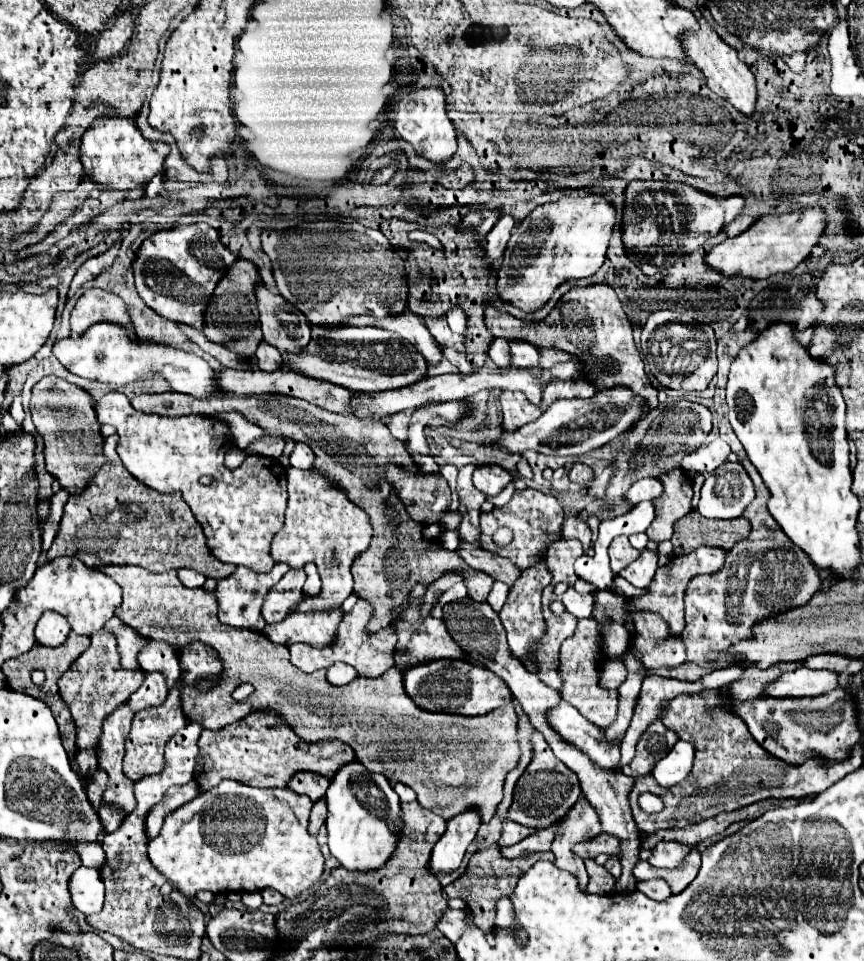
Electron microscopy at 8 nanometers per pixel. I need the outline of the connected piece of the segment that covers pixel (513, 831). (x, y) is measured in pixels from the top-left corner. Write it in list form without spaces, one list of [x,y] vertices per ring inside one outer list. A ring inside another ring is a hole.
[[[504,821],[504,831],[502,831],[502,837],[500,837],[500,845],[514,845],[514,843],[526,839],[528,835],[532,835],[530,827],[518,825],[514,821]]]

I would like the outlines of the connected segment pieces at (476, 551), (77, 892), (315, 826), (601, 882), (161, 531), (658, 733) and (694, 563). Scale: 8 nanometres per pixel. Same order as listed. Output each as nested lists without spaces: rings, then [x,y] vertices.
[[[460,539],[460,557],[476,571],[482,571],[486,575],[490,575],[494,581],[502,581],[506,583],[508,587],[514,585],[514,581],[520,577],[520,571],[516,571],[516,565],[510,563],[508,559],[504,557],[498,557],[490,551],[484,551],[482,547],[478,545],[472,545],[472,543],[466,543]]]
[[[80,866],[68,881],[68,891],[72,897],[72,905],[84,915],[102,909],[104,887],[102,887],[100,870]]]
[[[320,799],[314,807],[312,807],[312,813],[310,813],[310,835],[318,835],[322,823],[326,819],[326,805],[324,805],[324,799]]]
[[[584,859],[586,863],[586,871],[588,871],[588,885],[586,885],[586,891],[588,893],[596,893],[596,895],[610,895],[614,891],[614,879],[612,875],[602,867],[598,865],[594,859]]]
[[[114,435],[106,439],[104,455],[110,459],[110,467],[102,467],[104,471],[98,471],[90,479],[90,487],[82,495],[68,499],[48,559],[76,555],[86,567],[98,567],[100,561],[110,561],[110,565],[126,563],[148,571],[188,567],[212,579],[224,579],[234,573],[234,565],[218,563],[208,553],[206,537],[178,491],[160,493],[134,479],[118,461]]]
[[[658,719],[658,723],[652,723],[646,729],[646,735],[642,735],[634,761],[630,765],[626,765],[622,769],[622,773],[630,775],[630,777],[650,775],[654,771],[656,763],[670,753],[670,749],[676,745],[676,741],[678,741],[678,735],[674,731],[670,731],[668,727],[664,727],[664,723]]]
[[[698,547],[696,551],[692,551],[692,553],[688,553],[688,555],[676,555],[676,557],[672,557],[666,567],[658,567],[658,571],[656,571],[656,575],[654,575],[654,583],[650,583],[648,591],[646,591],[644,595],[640,595],[640,597],[626,599],[626,607],[628,607],[626,627],[630,629],[630,633],[632,633],[632,629],[634,629],[634,625],[632,625],[632,613],[634,613],[638,607],[650,607],[650,611],[658,611],[658,613],[666,619],[666,623],[670,623],[670,629],[672,629],[672,631],[678,631],[678,635],[680,635],[680,633],[682,633],[682,627],[684,627],[684,593],[686,593],[686,587],[688,587],[690,579],[694,579],[696,575],[704,575],[704,573],[714,573],[714,571],[718,571],[718,569],[722,567],[724,559],[726,559],[726,551],[720,549],[720,547]]]

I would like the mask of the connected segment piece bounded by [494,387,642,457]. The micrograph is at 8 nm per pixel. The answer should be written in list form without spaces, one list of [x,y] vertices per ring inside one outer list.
[[[614,387],[614,391],[598,391],[592,399],[554,401],[538,421],[524,425],[512,433],[504,431],[504,437],[494,447],[510,453],[532,449],[544,455],[578,457],[614,441],[618,435],[630,429],[630,423],[634,423],[638,415],[642,415],[642,399],[634,399],[634,395],[626,391],[626,387]]]

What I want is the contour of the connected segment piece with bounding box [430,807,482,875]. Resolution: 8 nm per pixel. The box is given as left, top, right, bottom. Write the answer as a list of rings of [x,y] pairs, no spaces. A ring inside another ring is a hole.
[[[478,807],[468,809],[460,815],[454,815],[454,819],[448,819],[446,833],[434,845],[430,869],[436,875],[458,869],[462,863],[462,857],[466,853],[466,847],[474,841],[480,825],[482,825],[482,817],[480,817]]]

